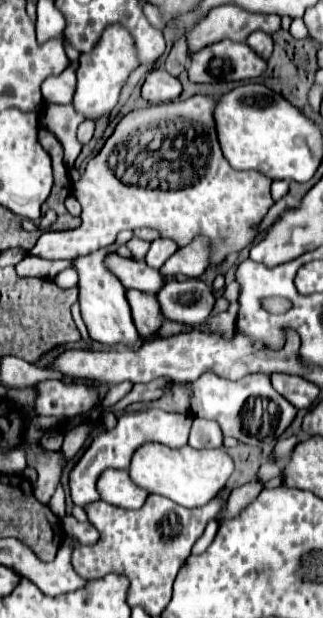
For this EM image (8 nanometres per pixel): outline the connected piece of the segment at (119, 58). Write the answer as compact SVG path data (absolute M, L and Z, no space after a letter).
M115 23L109 25L99 43L93 47L93 51L83 53L79 57L79 69L77 69L77 91L73 97L75 109L83 113L87 119L97 119L101 115L109 115L121 97L123 87L127 85L129 75L139 67L139 57L135 49L135 41L127 27Z

